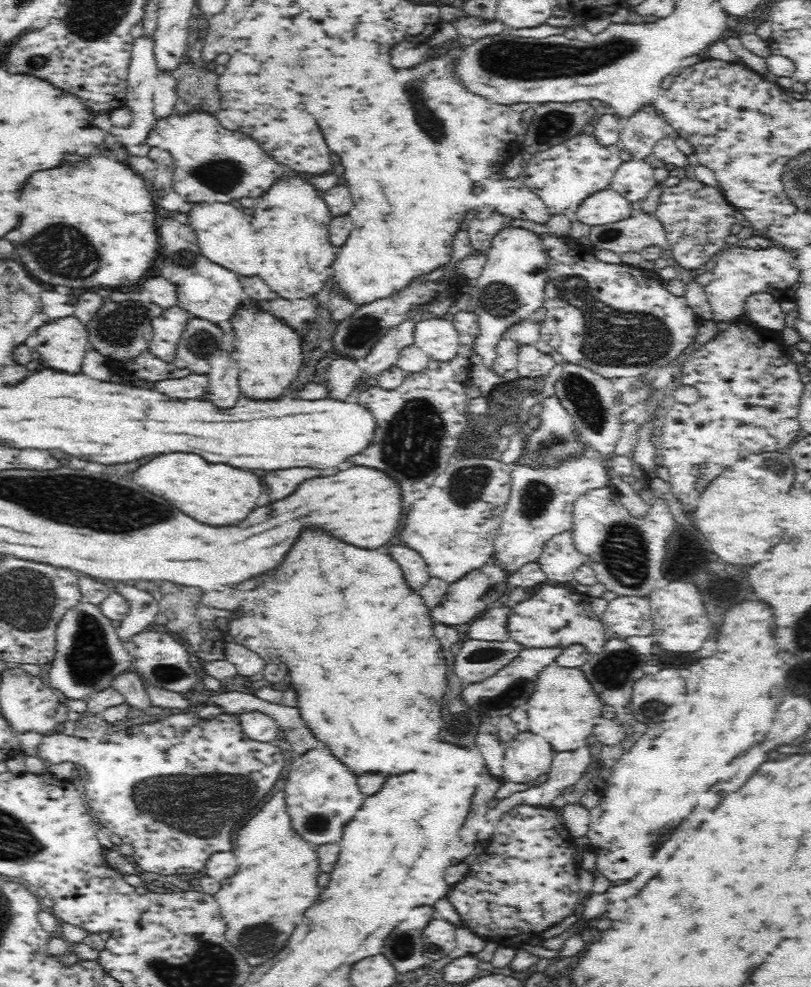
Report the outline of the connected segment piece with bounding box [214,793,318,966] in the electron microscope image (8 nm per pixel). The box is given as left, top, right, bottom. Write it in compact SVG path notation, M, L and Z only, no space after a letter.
M280 793L271 797L260 812L238 830L234 838L234 854L240 858L238 872L220 882L220 890L214 898L226 922L226 940L242 952L248 964L256 966L274 956L286 942L290 928L300 924L302 916L306 916L304 906L298 906L298 902L310 904L316 898L318 886L314 880L318 864L314 848L300 836L294 836Z

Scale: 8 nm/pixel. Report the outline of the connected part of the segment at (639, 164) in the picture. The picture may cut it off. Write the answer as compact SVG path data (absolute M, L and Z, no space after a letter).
M633 158L622 161L613 173L609 188L614 189L626 200L636 202L644 199L647 191L656 184L653 168L645 159Z

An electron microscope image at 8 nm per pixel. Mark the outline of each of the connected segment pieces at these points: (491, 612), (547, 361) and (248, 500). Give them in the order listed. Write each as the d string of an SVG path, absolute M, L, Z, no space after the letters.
M490 606L486 608L474 620L468 623L468 632L464 633L466 639L484 641L509 640L505 618L508 609L506 607Z
M512 340L514 353L516 353L516 370L520 378L534 378L542 376L554 367L554 361L550 359L550 354L537 352L534 345L524 344Z
M168 452L154 456L150 462L134 470L134 484L162 496L184 514L204 524L238 524L236 520L246 518L246 514L260 504L258 496L262 488L260 480L248 470L232 468L228 464L210 464L202 456L190 452Z

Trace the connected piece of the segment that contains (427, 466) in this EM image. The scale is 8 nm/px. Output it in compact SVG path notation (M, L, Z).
M462 310L454 314L451 323L458 333L459 347L450 362L438 364L430 360L424 370L408 373L398 388L384 390L366 386L351 397L356 405L372 415L375 426L368 444L360 452L346 456L346 461L376 469L396 480L394 483L400 488L398 499L403 506L412 504L426 492L438 470L452 457L458 436L466 429L469 398L464 388L470 384L470 357L475 355L472 340L478 334L478 324L474 312Z

